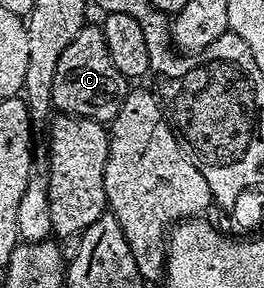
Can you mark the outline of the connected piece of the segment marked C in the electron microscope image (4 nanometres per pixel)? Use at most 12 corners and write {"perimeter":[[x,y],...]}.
{"perimeter":[[100,26],[59,57],[53,107],[109,125],[130,90]]}

